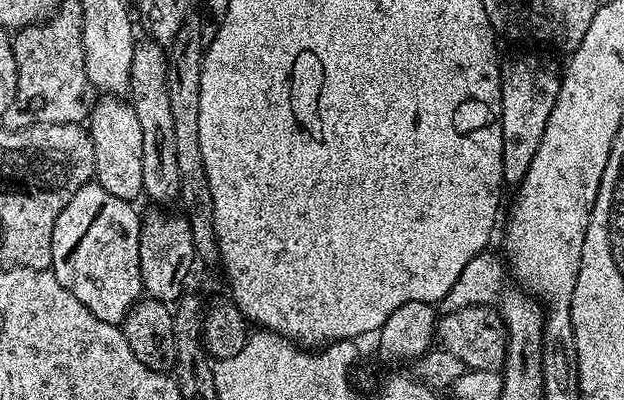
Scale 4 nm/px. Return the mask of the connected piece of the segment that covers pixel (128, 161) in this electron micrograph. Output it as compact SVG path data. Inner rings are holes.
M102 96L94 103L88 119L90 139L94 145L94 178L97 185L103 186L112 196L120 196L120 200L133 203L134 198L142 198L142 173L144 172L144 135L140 132L140 120L136 120L136 112L129 101L118 96Z

